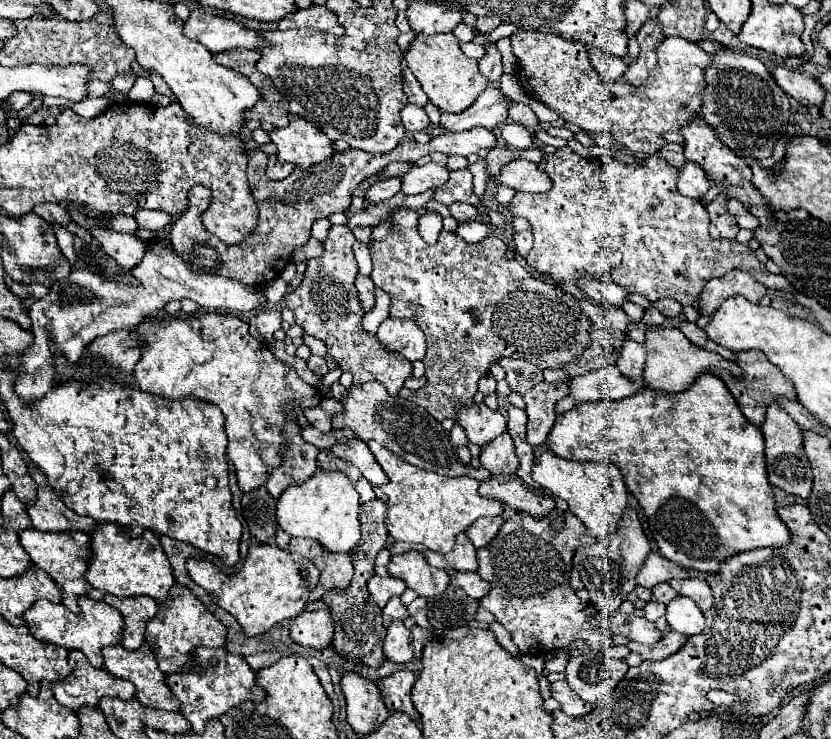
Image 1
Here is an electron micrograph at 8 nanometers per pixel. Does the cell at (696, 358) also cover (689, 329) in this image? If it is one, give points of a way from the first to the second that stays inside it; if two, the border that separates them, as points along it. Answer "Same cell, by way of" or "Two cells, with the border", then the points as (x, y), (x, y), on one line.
Two cells, with the border (678, 329), (687, 340), (692, 342), (692, 345), (697, 345), (700, 349), (705, 349), (706, 351), (719, 353), (724, 359), (735, 361)

